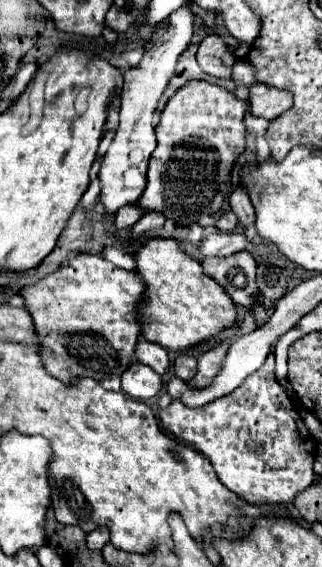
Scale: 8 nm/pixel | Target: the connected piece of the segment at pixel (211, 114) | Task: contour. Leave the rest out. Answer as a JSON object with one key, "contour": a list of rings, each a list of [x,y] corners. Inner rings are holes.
{"contour":[[[189,80],[181,86],[165,104],[155,128],[157,148],[149,160],[149,182],[139,206],[177,218],[179,224],[197,222],[201,214],[213,216],[231,192],[231,168],[245,150],[245,112],[247,102],[217,84]]]}

